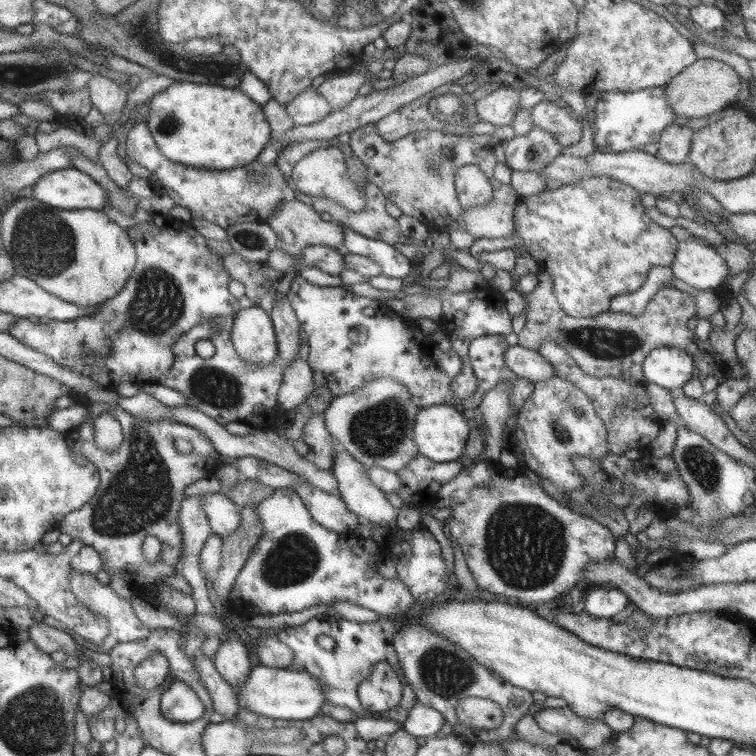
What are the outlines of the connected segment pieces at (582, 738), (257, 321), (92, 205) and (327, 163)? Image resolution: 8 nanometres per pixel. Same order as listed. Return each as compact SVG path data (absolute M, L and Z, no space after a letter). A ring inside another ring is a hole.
M569 707L545 708L538 711L534 718L543 731L552 734L568 733L584 749L600 748L616 736L603 720L580 718Z
M252 305L236 312L231 339L238 356L248 364L266 366L278 356L274 325L262 307Z
M76 168L53 171L27 192L36 200L60 210L100 210L109 201L105 189Z
M336 147L317 149L304 156L304 159L294 166L292 183L299 192L315 198L334 200L339 206L350 210L353 214L360 214L365 210L363 184L360 188L355 187L355 183L349 176L349 167L345 162L344 154Z

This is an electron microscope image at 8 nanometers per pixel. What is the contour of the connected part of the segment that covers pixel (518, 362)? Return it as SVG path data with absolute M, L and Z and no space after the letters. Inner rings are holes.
M519 344L508 346L504 352L504 361L518 376L538 382L554 376L554 365L548 362L538 351L533 351Z

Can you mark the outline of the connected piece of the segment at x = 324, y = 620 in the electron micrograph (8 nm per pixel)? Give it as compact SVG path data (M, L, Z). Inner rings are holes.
M332 614L318 615L301 626L287 626L281 628L277 638L284 642L294 654L293 669L308 672L314 676L324 688L323 692L327 703L349 708L359 718L384 718L384 713L372 712L361 706L358 699L358 688L364 678L371 675L376 664L386 661L394 671L401 674L401 665L395 652L394 636L400 626L393 624L386 617L377 622L351 622L337 620ZM326 634L334 639L336 645L332 650L323 650L318 645L318 637Z

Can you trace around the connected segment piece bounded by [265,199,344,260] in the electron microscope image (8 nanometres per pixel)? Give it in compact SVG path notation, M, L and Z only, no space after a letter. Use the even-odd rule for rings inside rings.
M295 199L284 204L265 223L276 231L281 240L280 247L294 260L300 260L304 246L320 244L336 249L344 242L344 227L334 220L324 222L320 215Z

